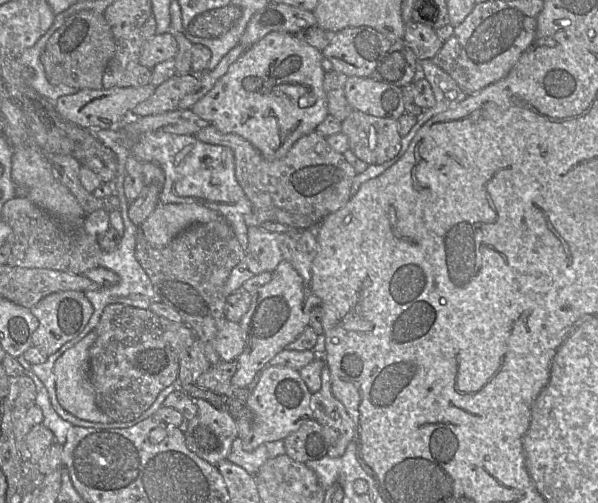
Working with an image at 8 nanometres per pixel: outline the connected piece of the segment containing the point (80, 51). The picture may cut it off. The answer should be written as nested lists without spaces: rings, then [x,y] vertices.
[[[82,10],[69,16],[49,38],[40,56],[48,82],[78,90],[103,89],[104,71],[115,53],[115,41],[103,13]]]

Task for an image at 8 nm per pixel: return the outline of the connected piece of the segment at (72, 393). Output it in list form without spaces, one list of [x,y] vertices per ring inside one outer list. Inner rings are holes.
[[[93,329],[85,338],[74,347],[64,352],[54,363],[56,397],[61,407],[73,416],[91,422],[109,423],[111,419],[97,406],[95,393],[90,382],[89,349],[96,340],[96,331]]]

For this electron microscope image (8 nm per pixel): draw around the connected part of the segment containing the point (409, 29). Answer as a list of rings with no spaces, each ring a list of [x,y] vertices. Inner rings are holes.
[[[414,20],[406,23],[404,40],[419,61],[432,59],[444,44],[437,36],[435,29]]]

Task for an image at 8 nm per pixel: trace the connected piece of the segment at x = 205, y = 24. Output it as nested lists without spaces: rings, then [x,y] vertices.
[[[232,4],[212,9],[194,17],[187,32],[200,38],[216,39],[226,34],[241,16],[242,10]]]

